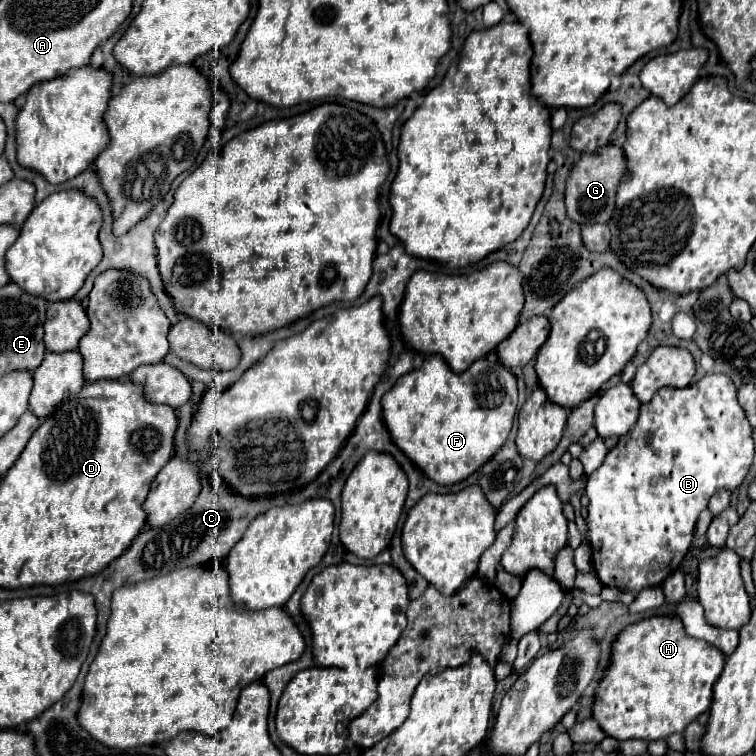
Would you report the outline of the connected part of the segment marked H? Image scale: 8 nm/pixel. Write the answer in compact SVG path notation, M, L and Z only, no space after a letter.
M650 616L622 630L612 646L612 662L596 690L592 708L600 728L616 740L664 740L670 734L682 734L712 704L712 686L724 670L726 656L716 646L686 634L678 616Z

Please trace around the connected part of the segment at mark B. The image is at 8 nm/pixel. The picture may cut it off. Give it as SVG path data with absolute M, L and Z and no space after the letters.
M710 374L710 376L704 376L700 382L696 384L690 384L686 388L660 388L658 394L648 402L648 404L642 404L640 406L640 416L638 416L638 422L636 426L618 440L616 448L612 448L608 452L608 456L604 458L602 466L592 472L588 476L588 484L586 484L586 496L590 500L588 504L588 538L590 538L590 546L592 546L592 560L594 560L594 570L600 578L600 582L604 586L614 586L614 588L620 588L620 590L632 590L632 592L640 592L642 588L648 588L648 586L658 586L662 584L678 566L680 566L680 560L684 558L684 554L688 552L690 544L692 544L692 538L694 538L694 528L696 528L696 522L698 522L698 516L702 514L702 510L706 510L708 506L708 500L712 494L716 494L718 490L736 490L750 466L752 466L752 460L754 460L754 440L752 440L752 428L750 428L750 422L738 402L738 388L736 384L726 376L726 374Z

